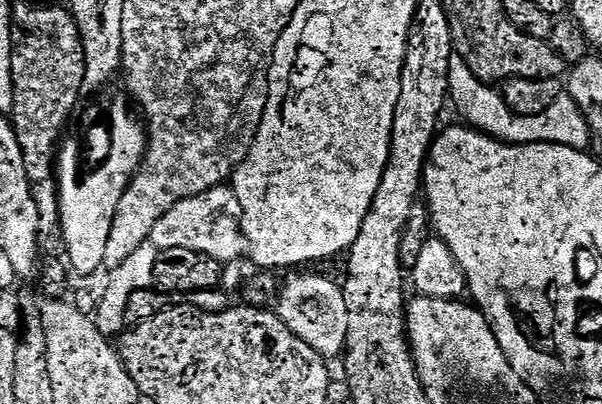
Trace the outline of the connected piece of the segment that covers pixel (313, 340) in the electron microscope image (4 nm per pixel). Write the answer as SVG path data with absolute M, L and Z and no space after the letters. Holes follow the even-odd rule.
M300 274L292 276L289 284L281 287L280 299L282 304L288 308L288 314L284 316L285 324L289 330L300 339L308 342L312 349L328 360L336 359L343 353L348 339L348 311L346 310L345 294L343 287L328 278L314 274ZM296 286L310 286L309 290L299 290ZM311 302L311 316L300 306L306 306Z

